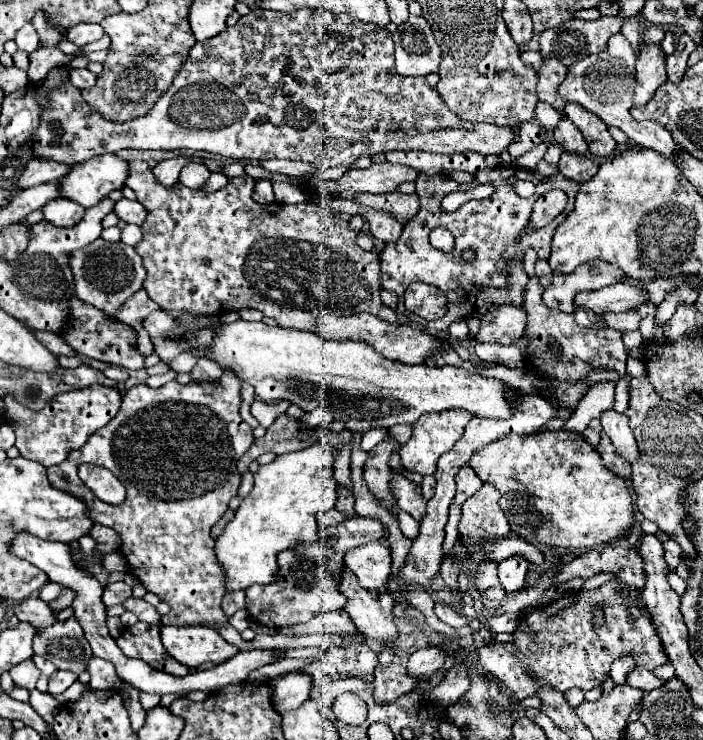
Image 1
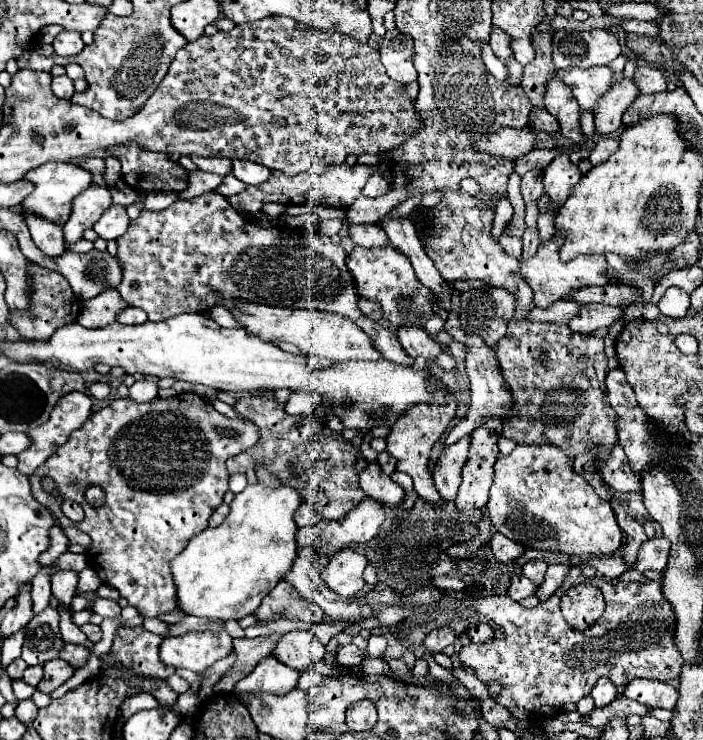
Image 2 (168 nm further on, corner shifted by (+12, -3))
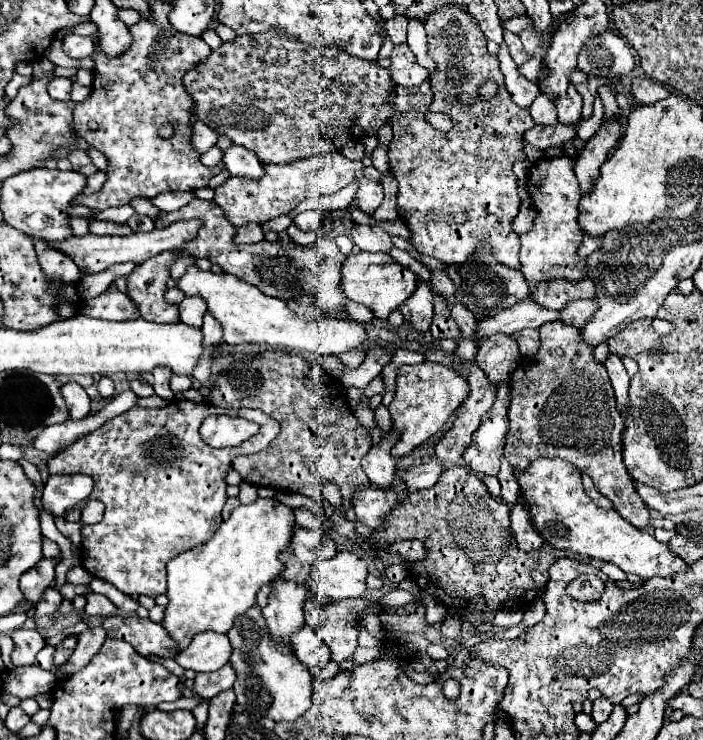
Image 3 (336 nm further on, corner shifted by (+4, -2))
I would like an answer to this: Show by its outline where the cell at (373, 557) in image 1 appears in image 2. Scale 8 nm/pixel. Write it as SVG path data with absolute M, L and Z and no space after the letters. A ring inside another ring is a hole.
M344 548L330 556L328 566L322 570L322 580L332 592L340 596L356 596L364 588L362 572L366 564L366 556Z

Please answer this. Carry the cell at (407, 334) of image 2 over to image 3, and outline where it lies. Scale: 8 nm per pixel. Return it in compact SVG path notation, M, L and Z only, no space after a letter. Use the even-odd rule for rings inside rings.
M420 281L420 289L416 289L416 293L408 301L404 301L400 311L404 315L404 321L410 321L410 327L416 333L424 333L426 329L430 329L434 311L432 311L432 293L428 283Z

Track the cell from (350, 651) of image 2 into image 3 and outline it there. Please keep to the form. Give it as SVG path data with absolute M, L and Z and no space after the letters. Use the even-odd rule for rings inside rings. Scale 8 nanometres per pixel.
M348 599L334 601L324 607L318 603L306 603L306 623L320 633L320 637L330 647L332 661L342 663L352 657L358 647L358 633L354 629L354 621L358 619L358 611L366 611L376 607L370 599Z

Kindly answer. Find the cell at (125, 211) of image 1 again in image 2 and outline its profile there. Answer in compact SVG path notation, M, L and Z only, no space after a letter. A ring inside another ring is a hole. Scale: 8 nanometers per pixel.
M112 204L100 216L100 220L94 224L94 232L104 240L118 240L126 232L128 224L130 224L130 220L128 220L126 208Z

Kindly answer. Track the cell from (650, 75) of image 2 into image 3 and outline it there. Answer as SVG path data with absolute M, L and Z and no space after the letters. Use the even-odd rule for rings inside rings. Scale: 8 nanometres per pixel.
M634 77L632 85L630 85L630 91L636 97L636 101L640 101L644 105L670 97L670 91L664 85L660 85L654 79L648 79L648 77Z

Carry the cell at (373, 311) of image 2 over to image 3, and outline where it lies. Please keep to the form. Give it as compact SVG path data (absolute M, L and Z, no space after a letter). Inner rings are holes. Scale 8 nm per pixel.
M354 301L346 303L346 313L348 317L352 317L352 321L358 321L358 323L370 323L374 319L374 313L366 305L360 305Z

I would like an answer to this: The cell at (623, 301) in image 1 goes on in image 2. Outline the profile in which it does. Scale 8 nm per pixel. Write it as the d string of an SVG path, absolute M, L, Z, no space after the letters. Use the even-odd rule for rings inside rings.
M560 300L554 302L552 306L540 310L540 308L532 308L526 314L526 320L530 322L556 322L556 324L568 324L580 310L580 304L576 302L568 302L568 300Z

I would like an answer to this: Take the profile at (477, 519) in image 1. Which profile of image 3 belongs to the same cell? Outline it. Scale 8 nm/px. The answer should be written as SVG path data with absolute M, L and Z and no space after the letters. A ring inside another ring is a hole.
M500 385L492 409L482 417L480 427L472 435L472 443L464 451L464 465L478 475L498 475L500 455L504 453L504 439L508 433L508 403L510 387Z

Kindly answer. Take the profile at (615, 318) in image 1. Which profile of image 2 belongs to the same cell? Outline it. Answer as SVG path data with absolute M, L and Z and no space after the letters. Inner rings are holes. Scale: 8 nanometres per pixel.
M588 304L580 308L580 314L568 322L568 326L574 332L580 334L592 334L596 328L612 326L620 318L622 310L616 306L604 306L604 304Z

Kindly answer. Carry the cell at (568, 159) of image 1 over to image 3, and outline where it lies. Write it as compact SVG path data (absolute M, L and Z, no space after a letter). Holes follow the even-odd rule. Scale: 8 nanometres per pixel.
M554 157L540 159L530 169L528 191L532 205L536 209L534 227L530 233L520 237L520 263L522 273L530 285L530 291L536 291L538 283L546 283L550 279L566 279L566 281L582 281L586 279L586 259L578 257L578 247L582 245L582 229L576 225L578 217L578 201L582 197L580 185L574 175L574 157Z

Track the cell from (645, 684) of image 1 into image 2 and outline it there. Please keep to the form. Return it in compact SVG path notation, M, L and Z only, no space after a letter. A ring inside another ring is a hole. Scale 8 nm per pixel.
M636 678L626 686L624 696L630 700L636 700L648 708L674 710L676 700L678 700L678 690L666 682Z

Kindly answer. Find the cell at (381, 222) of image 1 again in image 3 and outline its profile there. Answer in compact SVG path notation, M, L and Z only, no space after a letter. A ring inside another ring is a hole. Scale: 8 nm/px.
M354 225L352 231L350 231L350 237L362 251L374 251L374 253L376 251L386 251L388 253L392 249L390 235L378 225L374 225L374 227Z

